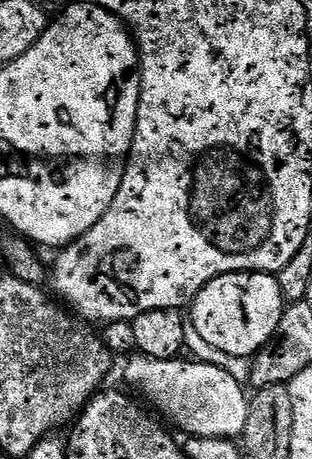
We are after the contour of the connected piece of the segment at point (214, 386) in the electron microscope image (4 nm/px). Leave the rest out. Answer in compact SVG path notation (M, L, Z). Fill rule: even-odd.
M137 354L125 362L129 363L124 367L124 379L133 387L133 389L131 388L133 392L141 391L161 411L159 414L177 432L185 431L185 436L194 439L218 437L219 439L239 440L246 429L246 417L248 416L250 402L249 396L247 394L244 396L245 388L238 381L234 381L234 377L230 377L230 373L226 373L226 369L222 369L218 365L184 358L150 359L147 355Z

